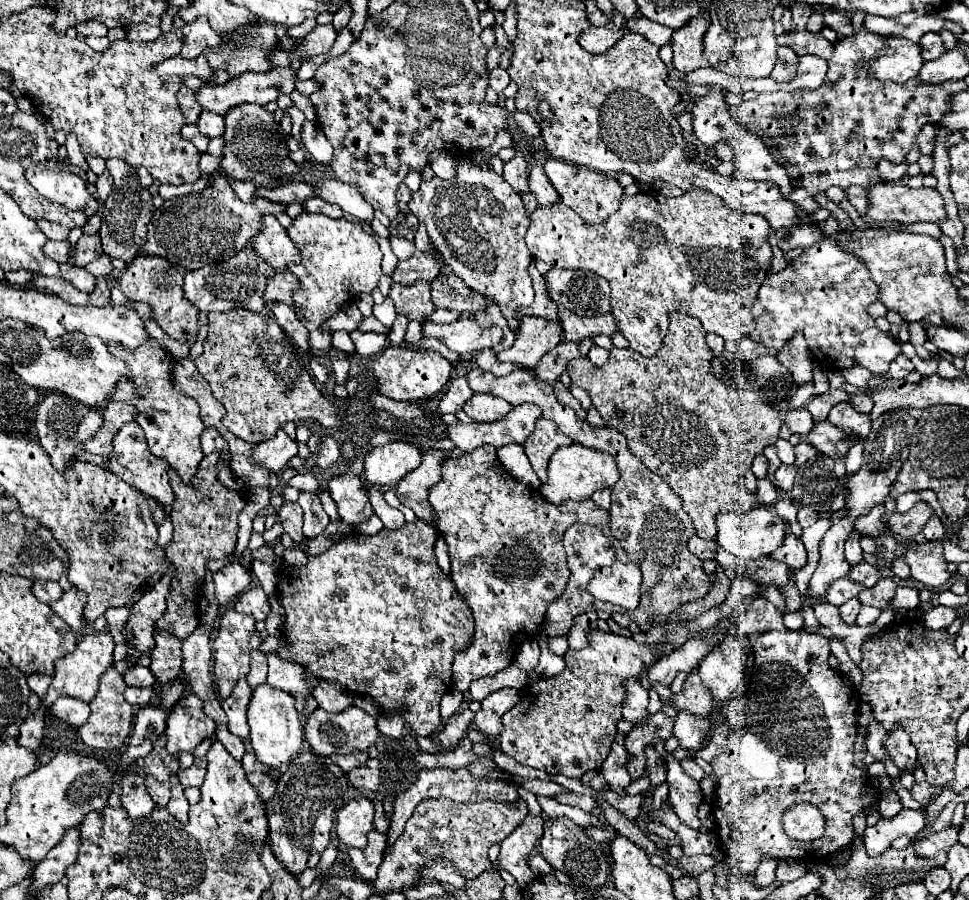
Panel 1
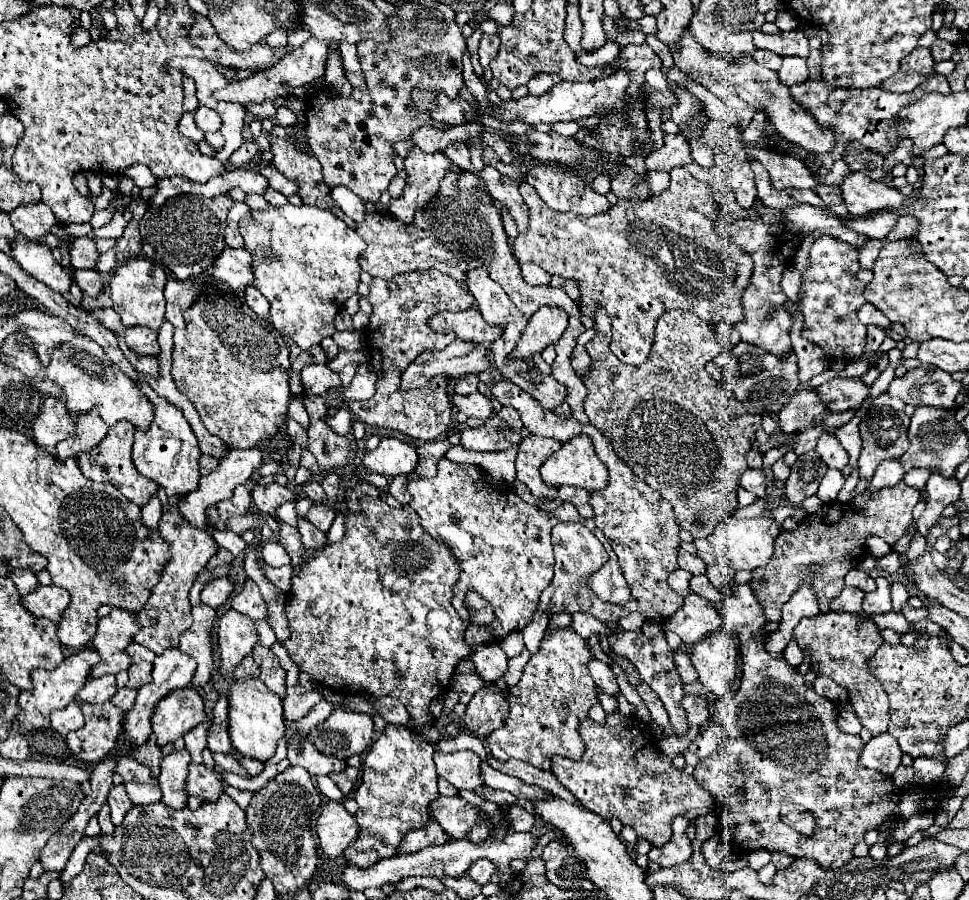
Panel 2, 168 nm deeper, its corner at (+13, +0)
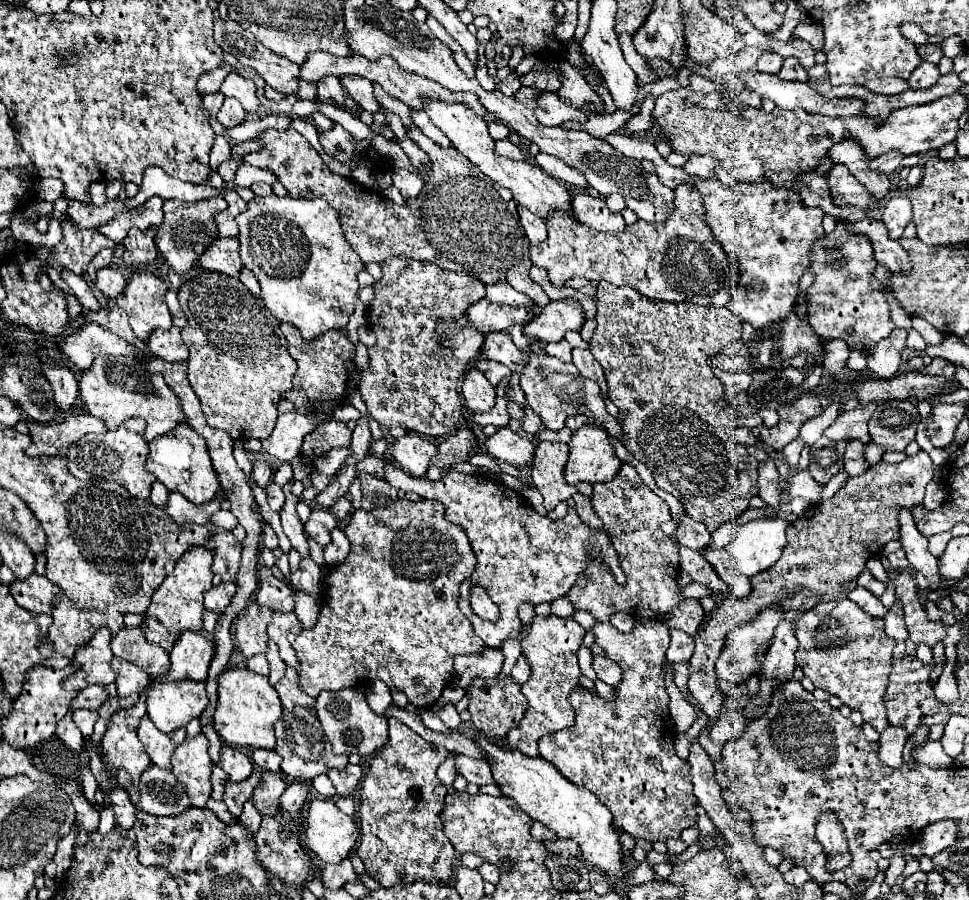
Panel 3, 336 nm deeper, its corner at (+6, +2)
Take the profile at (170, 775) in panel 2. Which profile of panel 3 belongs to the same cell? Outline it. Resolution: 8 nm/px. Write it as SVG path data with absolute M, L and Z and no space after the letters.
M203 734L187 736L185 742L175 750L171 764L173 774L181 784L185 784L185 790L189 792L193 806L205 808L209 796L211 796L211 770L213 760L209 758L209 740Z

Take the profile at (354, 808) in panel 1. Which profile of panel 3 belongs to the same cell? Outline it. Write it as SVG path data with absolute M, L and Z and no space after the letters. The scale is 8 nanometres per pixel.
M317 798L307 814L307 848L329 864L341 864L357 842L357 826L351 816L343 814L333 800Z

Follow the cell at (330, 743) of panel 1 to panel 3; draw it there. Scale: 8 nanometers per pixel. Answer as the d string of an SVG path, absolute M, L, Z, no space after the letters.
M343 688L337 692L325 690L317 696L317 718L323 724L325 734L329 736L329 742L333 746L335 754L359 754L359 756L371 756L379 748L385 746L389 738L389 722L385 716L375 714L369 704L365 702L365 694L357 688Z

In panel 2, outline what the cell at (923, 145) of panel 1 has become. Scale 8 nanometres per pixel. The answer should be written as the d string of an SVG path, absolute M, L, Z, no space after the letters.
M904 138L898 144L898 148L884 158L884 162L886 162L886 170L892 170L900 162L906 164L906 166L910 166L914 162L914 156L912 156L912 140L910 138Z

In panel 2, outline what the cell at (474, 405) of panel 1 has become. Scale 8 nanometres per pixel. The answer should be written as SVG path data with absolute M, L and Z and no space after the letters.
M474 392L470 396L456 394L456 396L452 396L452 402L454 402L454 406L460 412L464 412L470 418L482 418L482 420L486 420L486 418L490 418L494 414L492 402L484 394L480 394L480 392Z

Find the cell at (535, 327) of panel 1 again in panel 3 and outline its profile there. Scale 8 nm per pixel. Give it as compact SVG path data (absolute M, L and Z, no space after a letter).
M559 300L549 302L539 314L529 320L523 326L523 334L529 340L541 340L541 342L559 342L563 340L565 332L575 330L579 332L585 324L583 308L577 300Z

